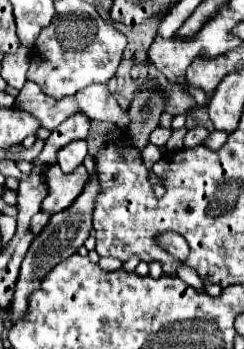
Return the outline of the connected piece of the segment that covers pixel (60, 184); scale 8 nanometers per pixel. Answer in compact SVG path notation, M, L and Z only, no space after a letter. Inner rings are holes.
M58 163L46 165L44 183L48 187L48 195L44 197L40 211L46 215L54 215L70 207L70 203L82 193L86 179L88 179L88 171L84 165L76 167L72 173L60 171Z

